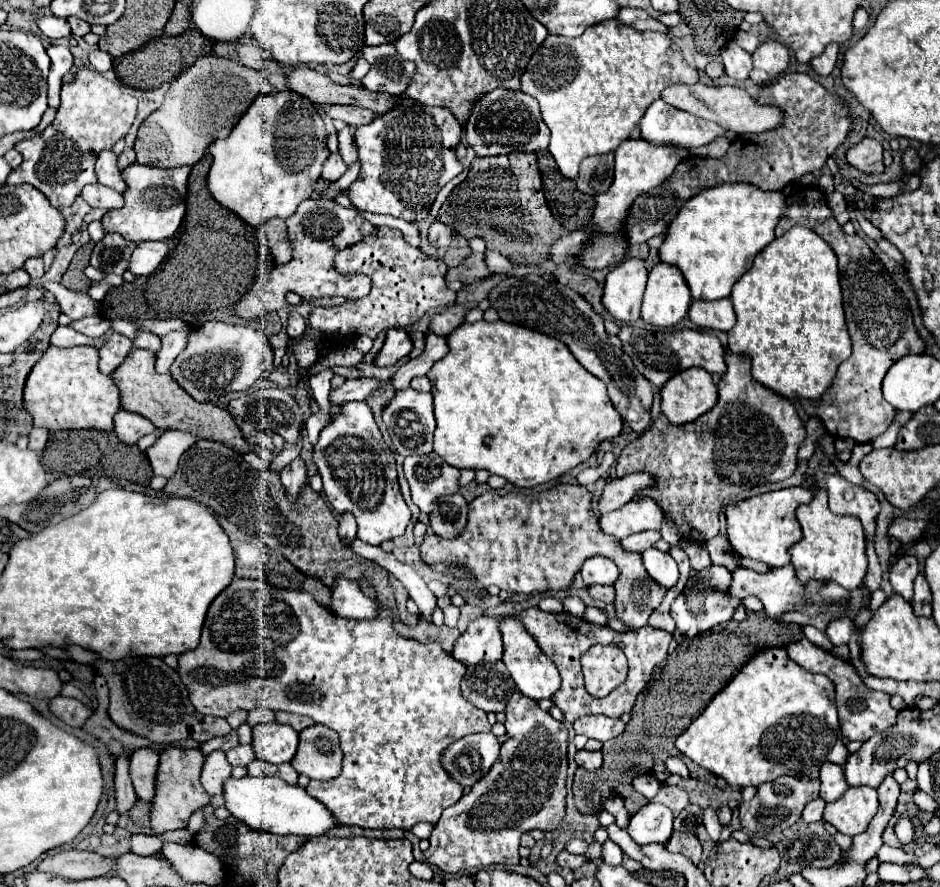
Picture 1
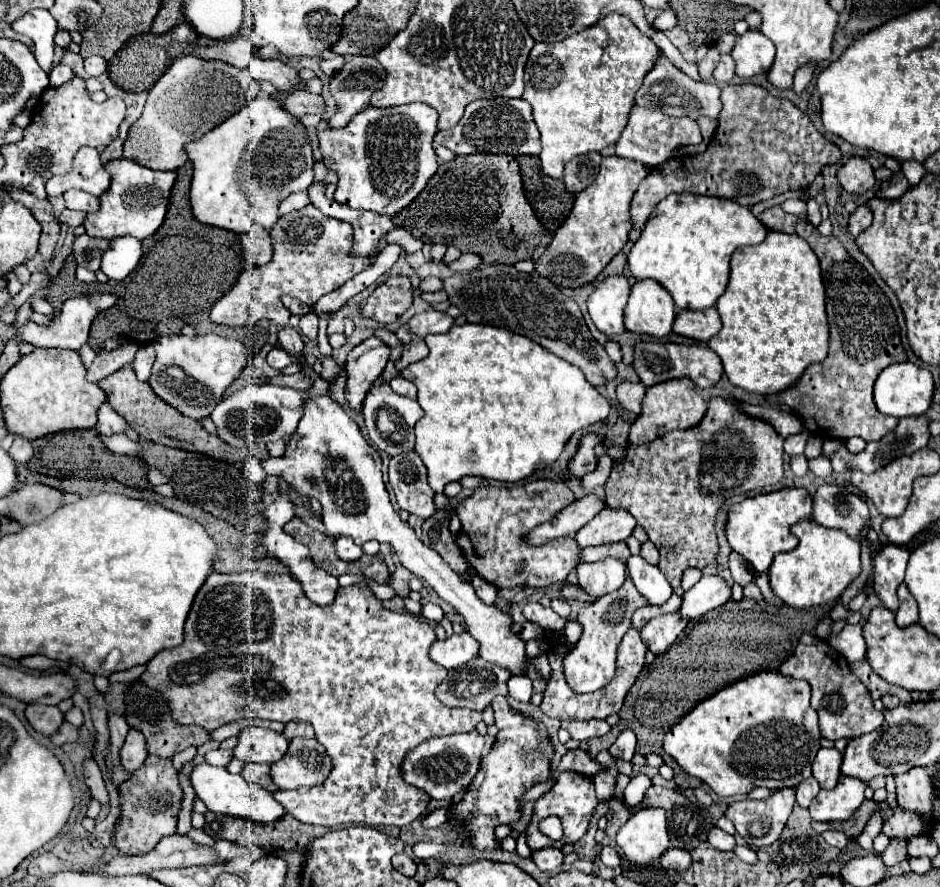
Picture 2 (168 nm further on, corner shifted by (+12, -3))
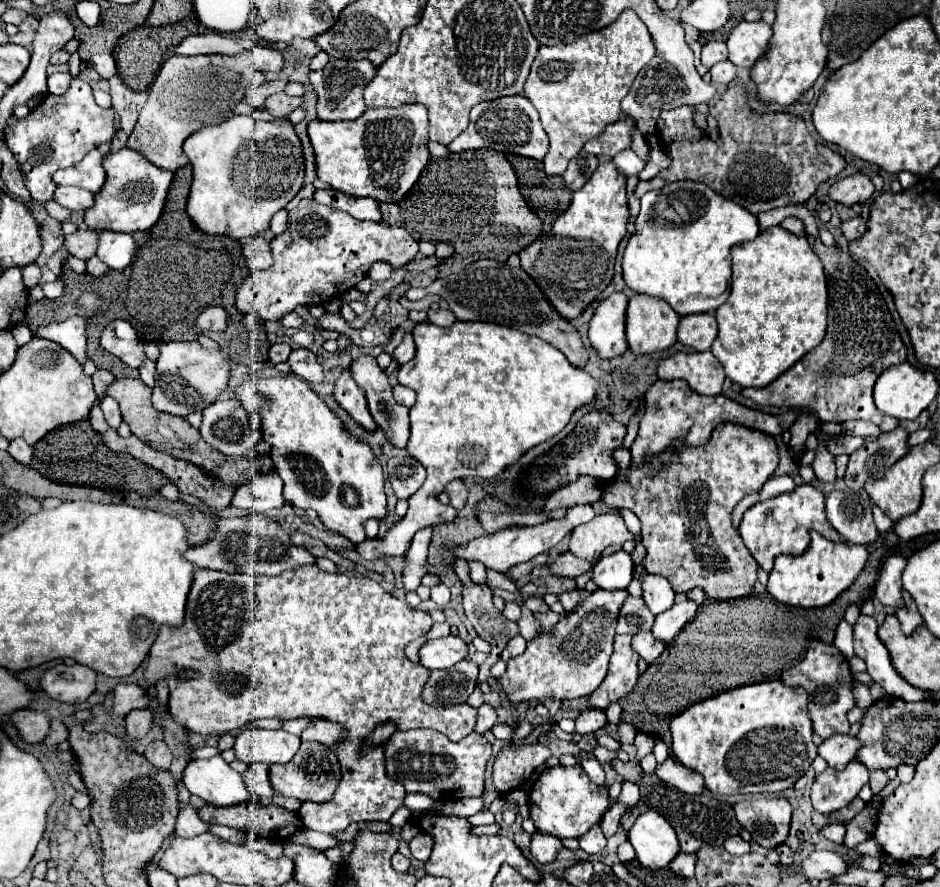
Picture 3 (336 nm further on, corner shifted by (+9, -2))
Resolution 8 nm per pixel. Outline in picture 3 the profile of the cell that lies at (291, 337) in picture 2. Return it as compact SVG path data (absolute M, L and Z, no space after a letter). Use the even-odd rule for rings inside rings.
M296 348L290 352L288 356L288 364L292 366L292 372L300 378L304 378L306 382L312 384L322 384L324 380L324 372L322 366L316 360L316 354L308 348Z

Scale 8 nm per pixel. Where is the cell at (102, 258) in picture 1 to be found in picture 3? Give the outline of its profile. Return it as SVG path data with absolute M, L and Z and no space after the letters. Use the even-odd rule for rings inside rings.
M76 230L74 234L68 234L64 240L64 248L68 254L88 260L96 254L96 244L98 244L98 232L94 230Z

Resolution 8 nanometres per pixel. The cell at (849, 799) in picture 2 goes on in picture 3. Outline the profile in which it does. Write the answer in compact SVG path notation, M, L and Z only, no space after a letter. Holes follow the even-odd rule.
M856 758L844 770L826 768L824 772L816 774L812 784L814 810L820 814L830 814L848 806L858 796L860 788L868 784L868 776L870 770Z

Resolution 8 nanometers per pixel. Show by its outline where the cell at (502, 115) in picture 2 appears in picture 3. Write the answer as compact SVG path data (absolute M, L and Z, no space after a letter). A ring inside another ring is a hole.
M504 96L498 100L480 102L472 108L470 114L470 126L466 132L462 132L454 142L448 144L450 152L462 152L462 150L478 150L478 148L492 148L504 154L518 154L534 160L542 160L548 150L548 136L540 124L540 116L532 102L522 96Z

